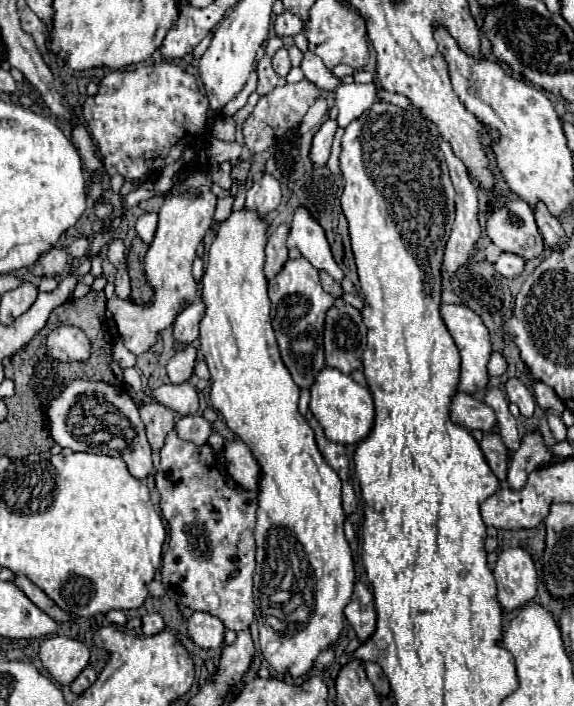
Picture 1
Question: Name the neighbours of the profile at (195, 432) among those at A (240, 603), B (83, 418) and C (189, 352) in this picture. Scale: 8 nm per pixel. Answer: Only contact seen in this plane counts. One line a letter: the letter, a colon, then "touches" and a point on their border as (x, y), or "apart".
A: touches (188, 439)
B: apart
C: apart

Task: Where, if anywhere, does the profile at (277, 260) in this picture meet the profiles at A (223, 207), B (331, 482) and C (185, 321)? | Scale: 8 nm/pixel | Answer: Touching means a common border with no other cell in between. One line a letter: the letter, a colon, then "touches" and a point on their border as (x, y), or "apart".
A: apart
B: touches (264, 256)
C: apart

